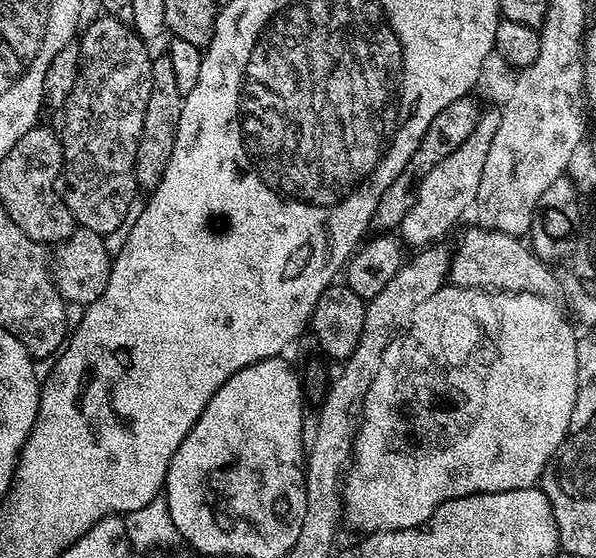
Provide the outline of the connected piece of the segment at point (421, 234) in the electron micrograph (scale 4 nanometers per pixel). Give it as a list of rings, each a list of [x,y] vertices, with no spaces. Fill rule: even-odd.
[[[485,108],[480,115],[478,127],[430,175],[426,175],[420,180],[420,187],[416,190],[416,202],[414,207],[410,207],[410,215],[402,219],[398,230],[398,237],[405,246],[411,247],[431,247],[443,242],[444,236],[459,223],[464,217],[464,212],[471,210],[476,203],[478,195],[478,182],[482,180],[482,166],[486,164],[486,155],[490,152],[490,143],[494,139],[494,131],[498,131],[500,126],[500,114],[494,108]]]

